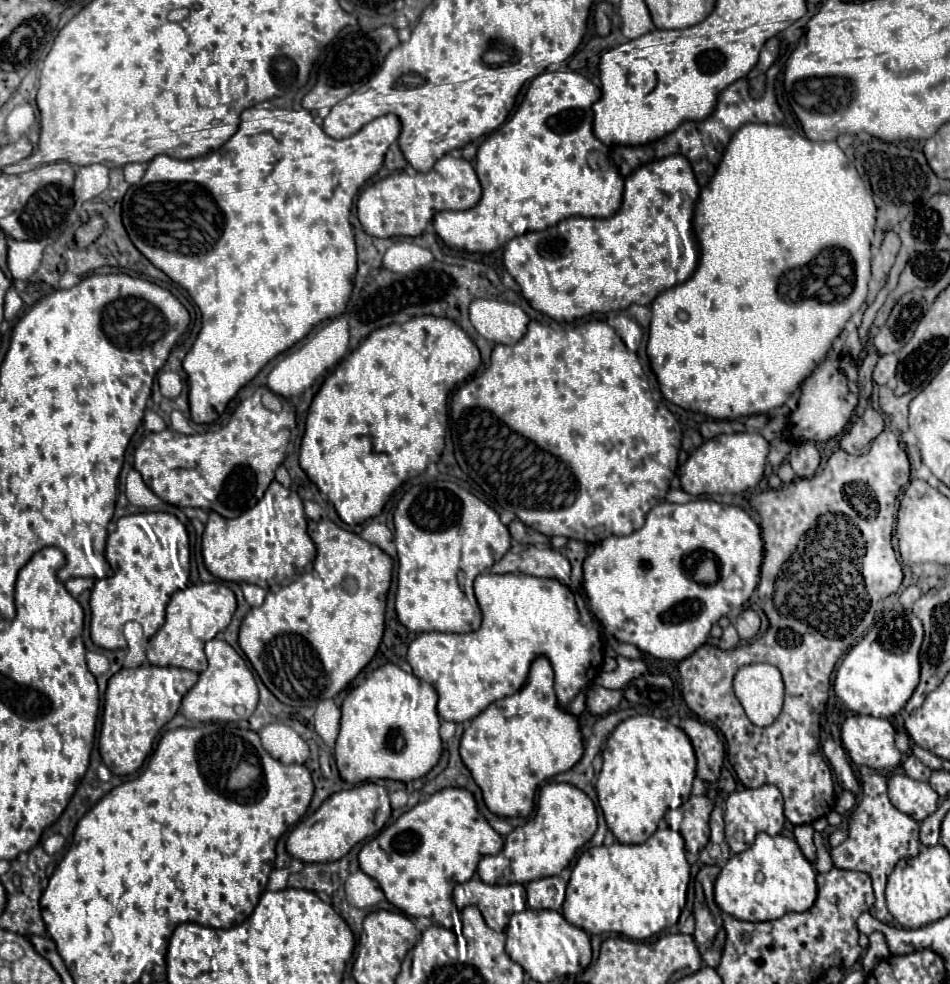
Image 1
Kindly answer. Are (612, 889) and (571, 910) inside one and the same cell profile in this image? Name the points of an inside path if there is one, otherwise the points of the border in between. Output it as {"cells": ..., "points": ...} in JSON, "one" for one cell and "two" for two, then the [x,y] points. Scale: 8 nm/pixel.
{"cells":"one","points":[[588,908]]}

